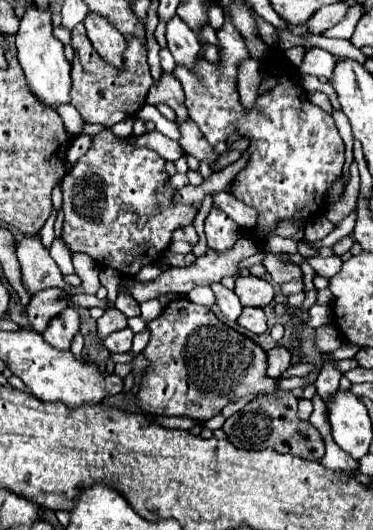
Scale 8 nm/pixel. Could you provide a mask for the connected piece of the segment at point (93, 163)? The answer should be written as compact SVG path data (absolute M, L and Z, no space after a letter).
M110 129L100 131L92 137L88 151L72 165L70 173L62 179L64 195L64 227L62 241L68 245L70 253L86 253L100 267L116 269L122 277L136 277L144 265L156 263L156 259L168 249L172 233L186 225L192 225L196 217L194 205L172 201L172 191L168 191L168 173L164 169L164 159L146 147L134 147L124 139L118 139Z

